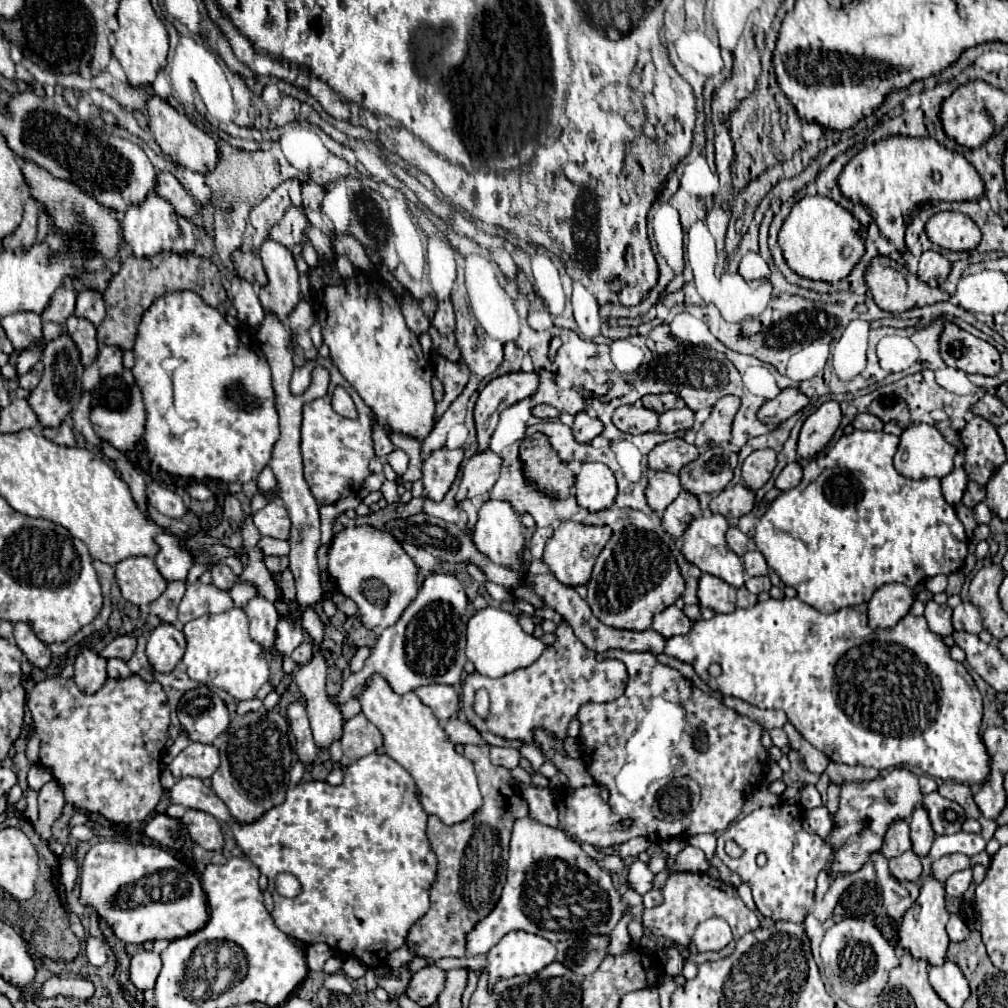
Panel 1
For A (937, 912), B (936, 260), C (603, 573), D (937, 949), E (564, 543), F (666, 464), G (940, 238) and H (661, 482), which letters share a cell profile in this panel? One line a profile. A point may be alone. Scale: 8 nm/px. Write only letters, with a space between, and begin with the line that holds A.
A D
B
C
E
F
G
H

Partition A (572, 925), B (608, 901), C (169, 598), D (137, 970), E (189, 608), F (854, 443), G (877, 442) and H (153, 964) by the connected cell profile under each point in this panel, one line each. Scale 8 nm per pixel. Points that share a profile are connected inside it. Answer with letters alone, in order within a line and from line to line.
A B
C
D H
E
F G

